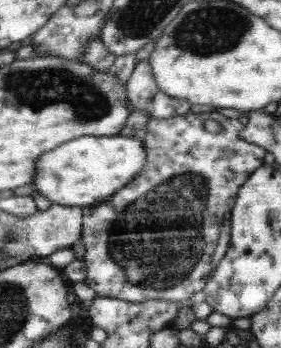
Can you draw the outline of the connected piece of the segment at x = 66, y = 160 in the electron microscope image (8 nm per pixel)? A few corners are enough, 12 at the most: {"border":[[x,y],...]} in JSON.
{"border":[[84,136],[37,161],[51,203],[104,202],[148,165],[135,137]]}

